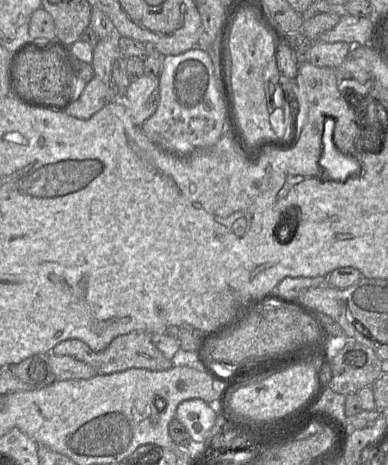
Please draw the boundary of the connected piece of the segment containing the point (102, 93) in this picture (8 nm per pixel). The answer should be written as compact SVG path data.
M94 76L80 97L71 102L66 113L78 119L89 119L113 100L115 100L115 89L108 87Z

